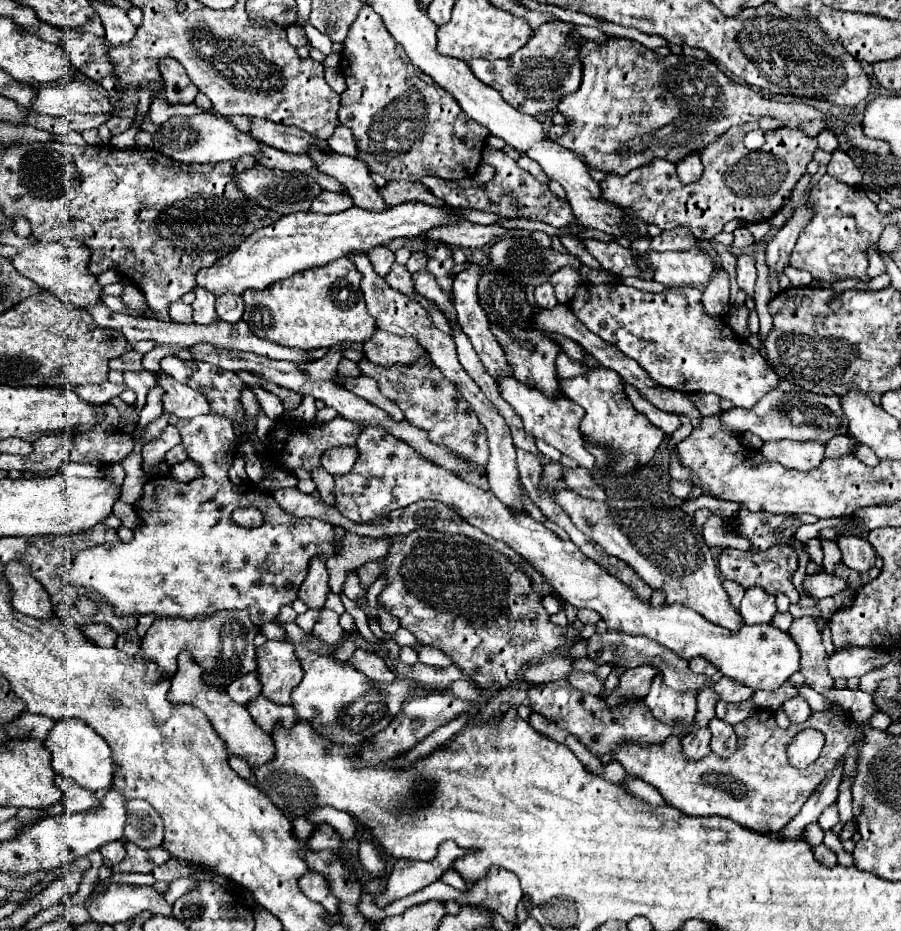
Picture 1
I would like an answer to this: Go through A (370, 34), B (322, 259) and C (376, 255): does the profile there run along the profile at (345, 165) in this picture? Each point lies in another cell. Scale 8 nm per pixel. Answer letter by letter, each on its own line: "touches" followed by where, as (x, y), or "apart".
A: touches (363, 163)
B: touches (369, 209)
C: apart

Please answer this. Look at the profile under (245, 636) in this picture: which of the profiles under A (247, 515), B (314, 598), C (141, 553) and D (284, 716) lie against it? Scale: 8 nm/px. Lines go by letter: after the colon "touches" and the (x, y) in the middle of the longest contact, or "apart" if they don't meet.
A: apart
B: apart
C: touches (212, 613)
D: apart

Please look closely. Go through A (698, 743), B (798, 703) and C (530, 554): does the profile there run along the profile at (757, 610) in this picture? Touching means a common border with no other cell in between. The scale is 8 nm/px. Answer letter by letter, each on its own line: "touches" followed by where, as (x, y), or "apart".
A: apart
B: apart
C: touches (757, 623)

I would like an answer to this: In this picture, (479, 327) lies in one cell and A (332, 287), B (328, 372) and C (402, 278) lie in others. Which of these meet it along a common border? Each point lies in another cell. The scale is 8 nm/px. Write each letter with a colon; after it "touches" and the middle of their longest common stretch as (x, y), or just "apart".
A: apart
B: apart
C: apart

